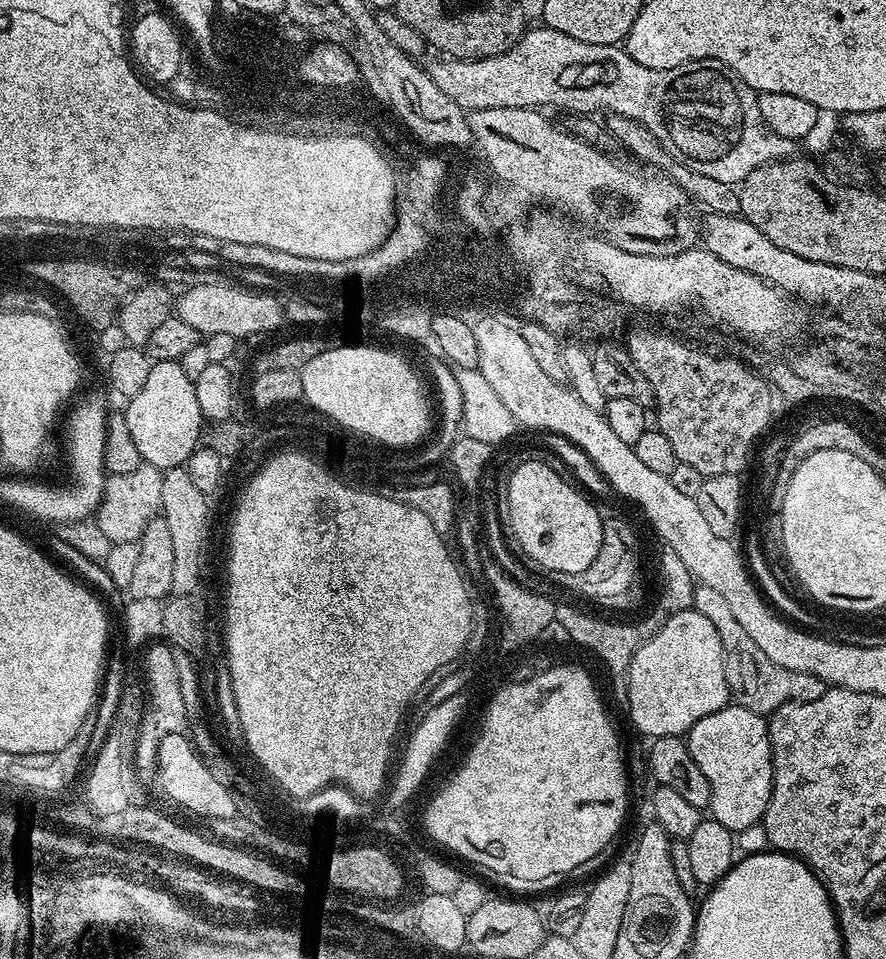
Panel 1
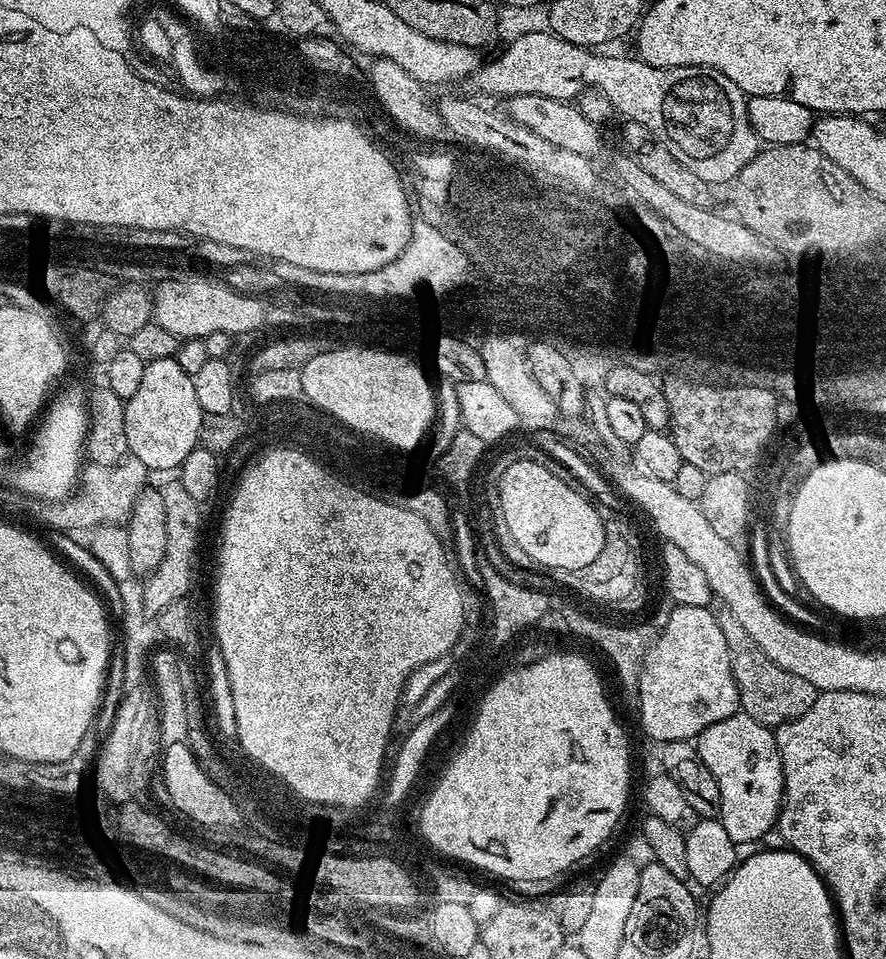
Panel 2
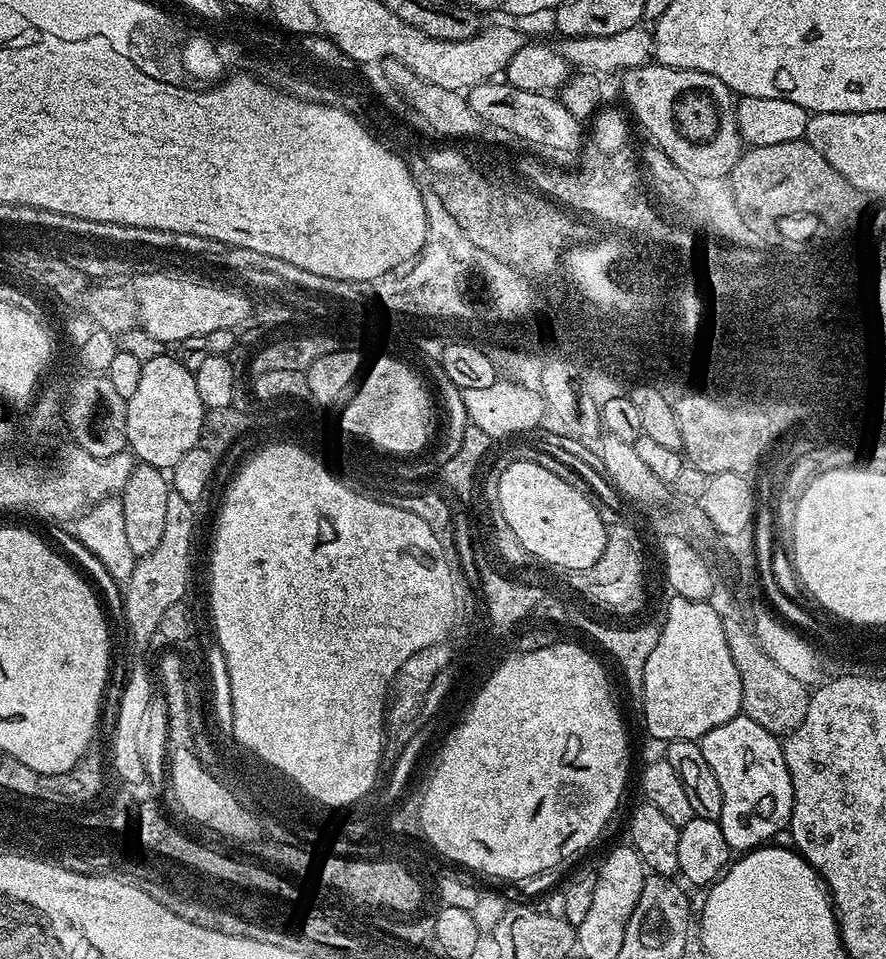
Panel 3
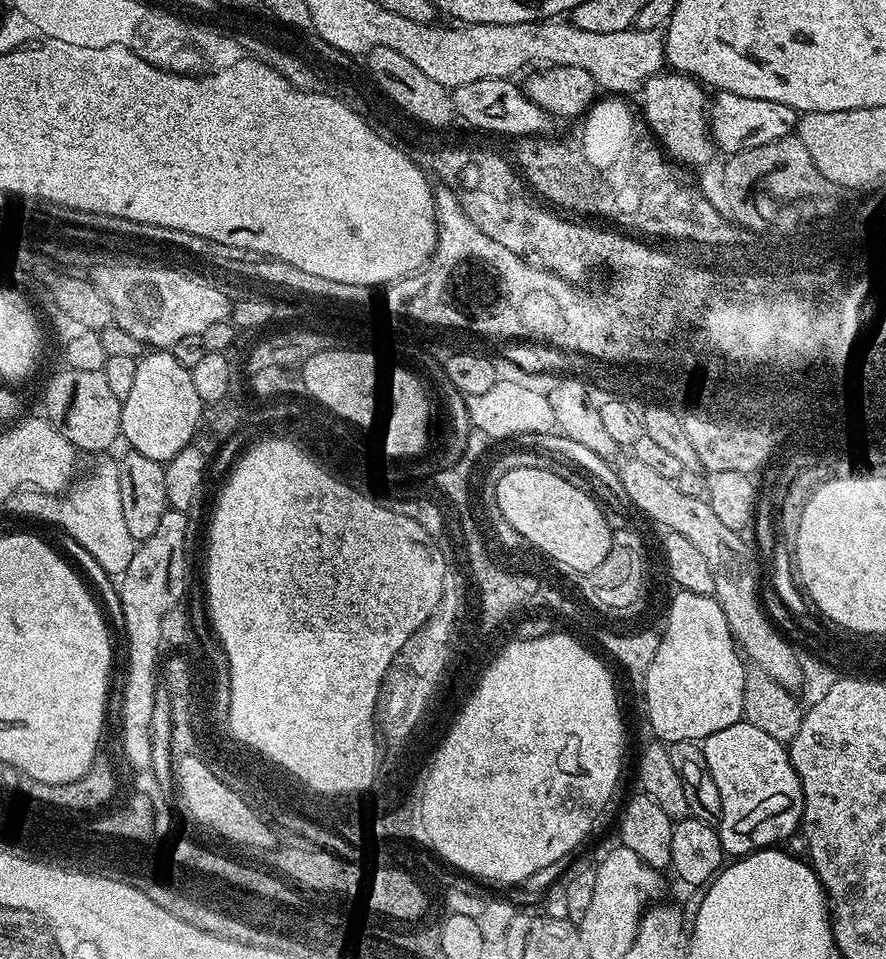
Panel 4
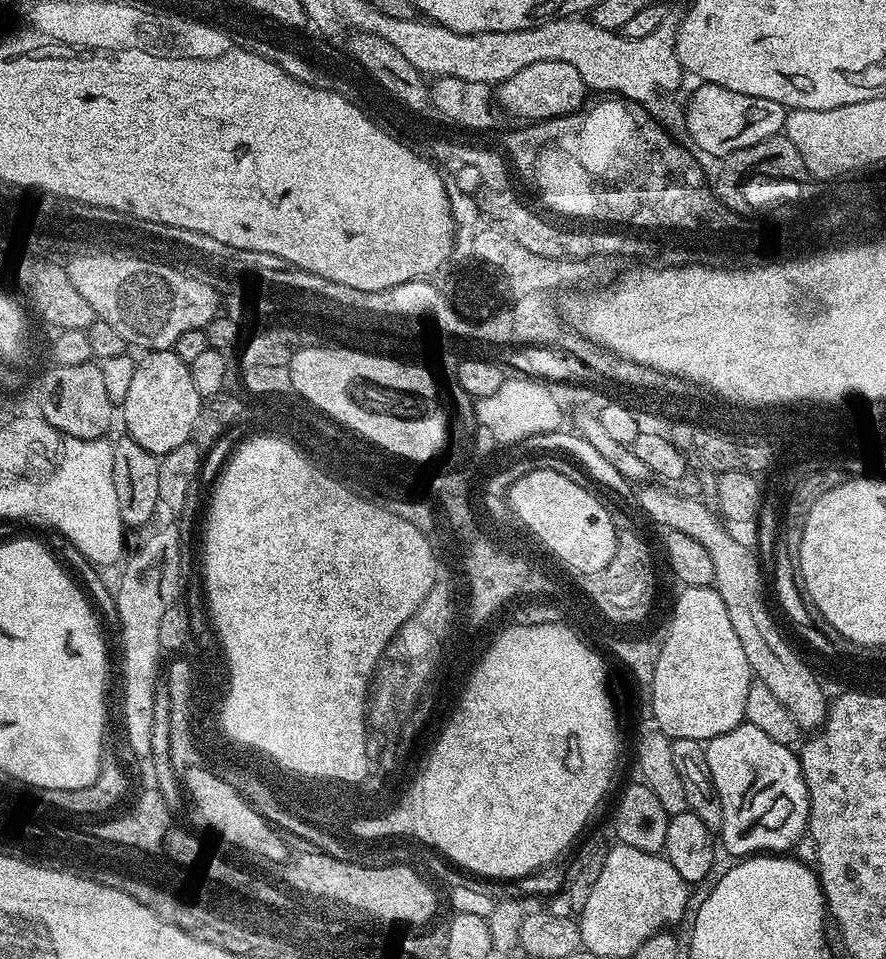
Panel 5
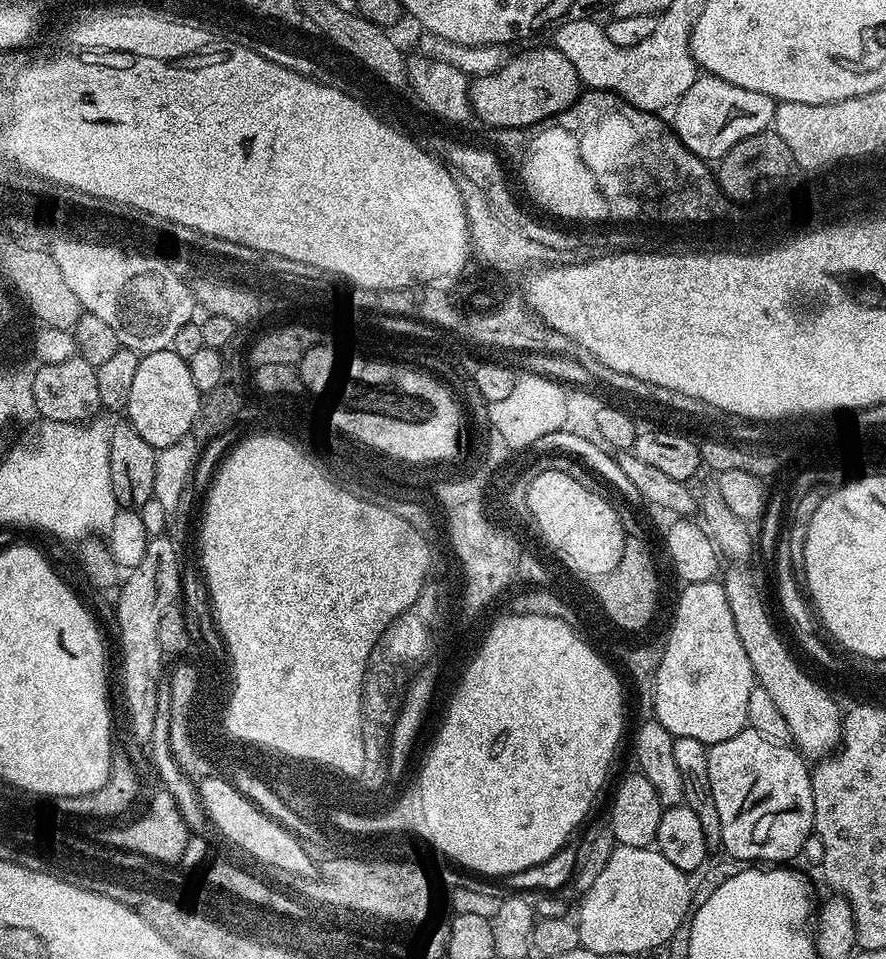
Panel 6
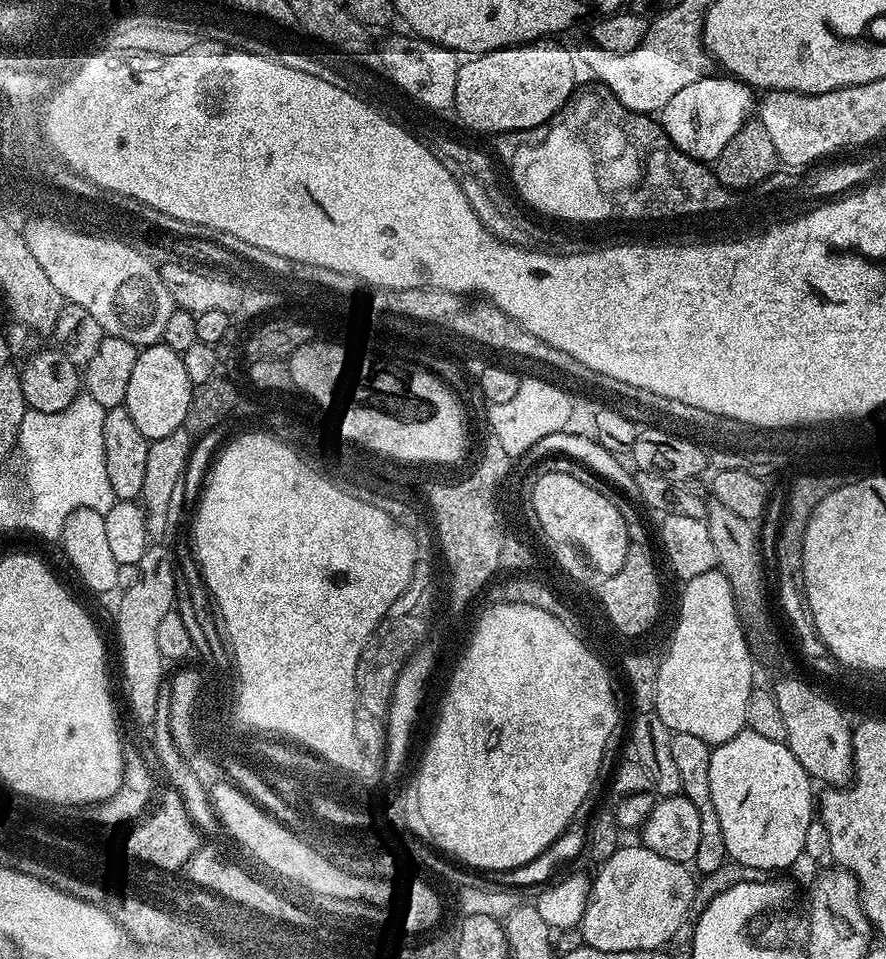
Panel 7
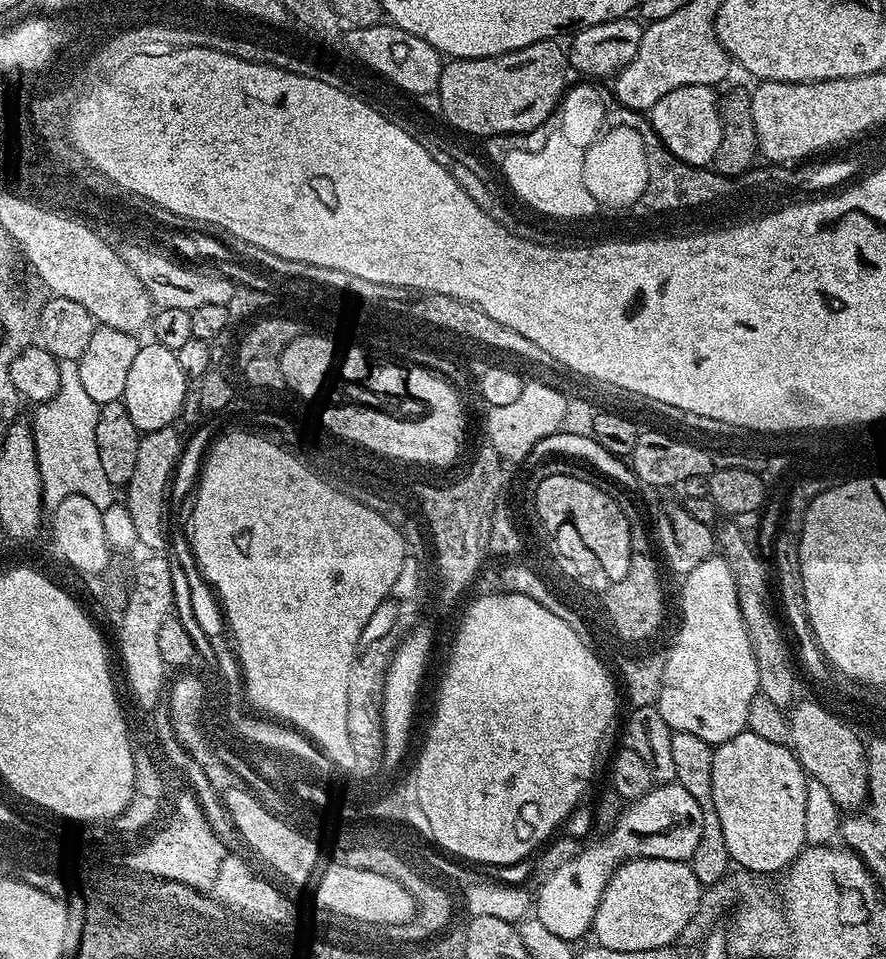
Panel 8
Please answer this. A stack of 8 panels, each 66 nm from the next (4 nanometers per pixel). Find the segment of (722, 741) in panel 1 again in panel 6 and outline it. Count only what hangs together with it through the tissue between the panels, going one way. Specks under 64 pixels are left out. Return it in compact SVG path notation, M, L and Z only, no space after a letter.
M745 727L744 731L734 734L734 738L726 738L726 742L718 742L708 749L708 769L710 770L710 790L714 794L714 806L718 806L718 822L720 823L720 842L723 851L728 851L736 860L750 860L746 862L762 862L758 860L770 860L766 862L790 862L804 848L808 836L813 835L814 829L814 794L812 793L812 773L805 757L801 756L795 747L788 744L775 744L754 729Z

